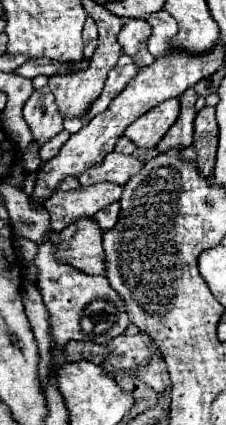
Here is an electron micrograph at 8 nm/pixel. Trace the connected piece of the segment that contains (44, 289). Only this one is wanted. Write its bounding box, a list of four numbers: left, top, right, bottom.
[33,241,129,347]

